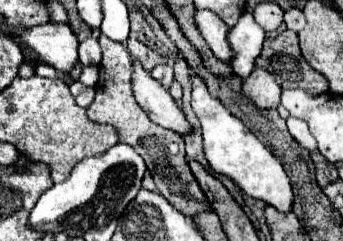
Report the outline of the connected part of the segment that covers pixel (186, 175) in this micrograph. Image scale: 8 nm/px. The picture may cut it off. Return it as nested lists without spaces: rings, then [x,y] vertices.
[[[105,35],[99,37],[99,43],[103,49],[103,61],[99,65],[99,71],[101,71],[99,81],[95,85],[97,95],[95,95],[95,101],[87,107],[87,117],[95,123],[107,123],[107,125],[117,127],[119,141],[129,143],[145,159],[147,169],[151,171],[157,189],[171,205],[175,205],[175,209],[179,209],[187,217],[207,211],[209,209],[207,197],[201,191],[201,187],[197,185],[197,181],[185,161],[183,137],[153,123],[133,97],[133,89],[131,89],[133,57],[131,57],[131,53],[127,51],[127,47],[123,43],[111,41]]]

